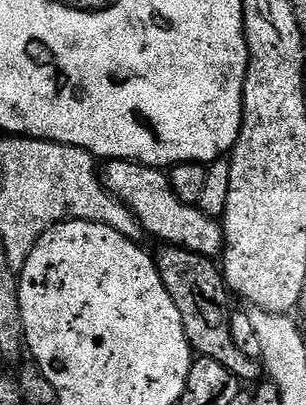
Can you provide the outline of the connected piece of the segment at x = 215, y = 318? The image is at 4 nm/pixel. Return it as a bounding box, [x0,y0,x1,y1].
[156,246,264,385]

